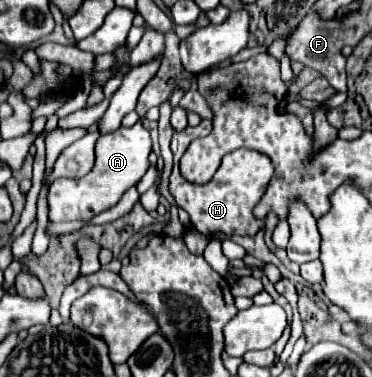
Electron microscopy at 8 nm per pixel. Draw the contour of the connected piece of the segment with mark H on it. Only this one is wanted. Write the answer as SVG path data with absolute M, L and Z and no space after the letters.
M206 119L198 127L186 127L182 133L178 133L178 149L174 153L174 171L170 175L170 193L174 195L176 205L190 215L192 227L198 229L200 233L206 233L210 237L218 231L228 233L228 235L256 235L264 227L264 223L260 219L254 219L252 209L262 199L262 195L268 187L268 181L272 179L272 173L274 173L274 167L266 155L262 155L258 151L250 151L250 149L236 149L234 153L224 155L218 171L206 185L188 183L180 175L178 161L184 155L190 141L209 135L212 127L212 121Z

